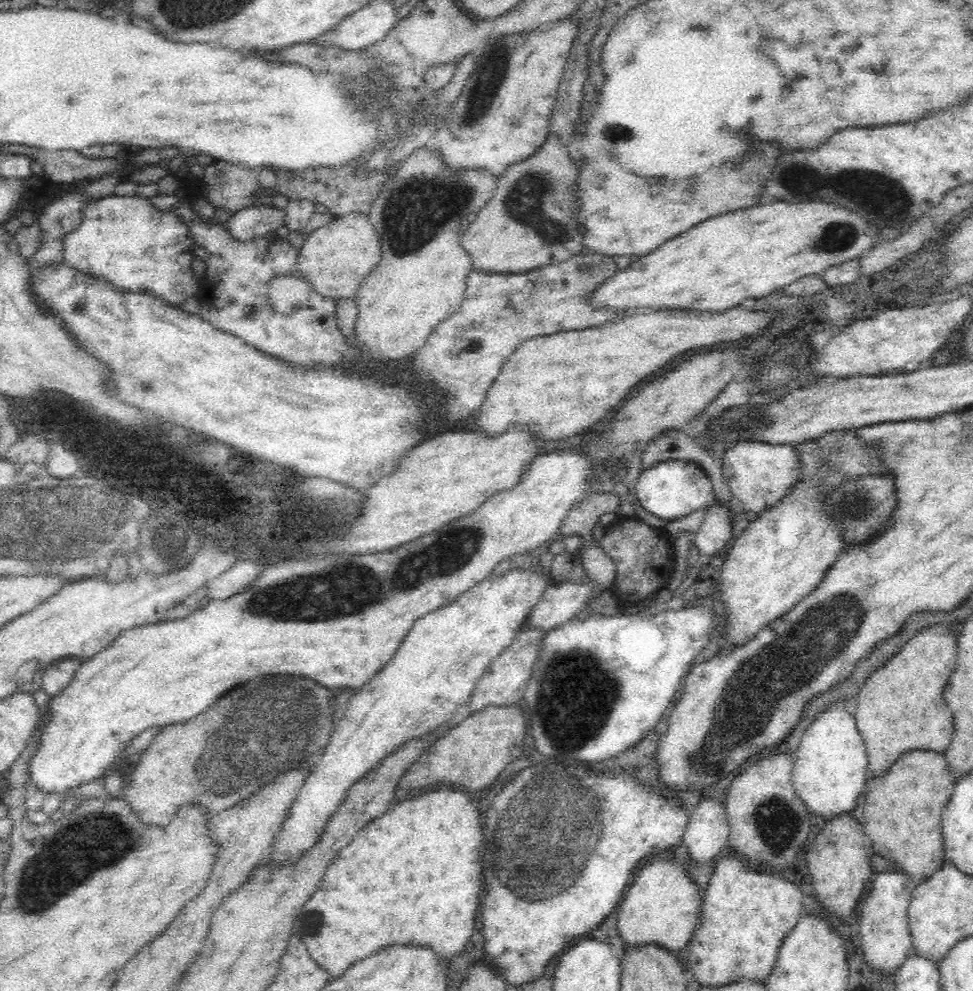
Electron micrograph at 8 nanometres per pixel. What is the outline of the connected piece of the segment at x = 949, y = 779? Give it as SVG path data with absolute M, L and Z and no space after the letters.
M908 748L888 766L884 774L882 772L878 776L874 774L869 773L865 780L866 794L862 804L864 830L868 835L869 846L876 854L903 866L909 876L925 878L941 866L945 850L942 848L941 813L949 794L952 793L952 784L956 780L947 756L945 752L938 752L938 750Z

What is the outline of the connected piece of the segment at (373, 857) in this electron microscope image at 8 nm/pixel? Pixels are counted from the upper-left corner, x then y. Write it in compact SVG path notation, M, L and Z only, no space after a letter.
M440 781L438 786L432 786L430 790L412 796L412 798L402 798L400 802L396 802L390 810L386 810L384 814L368 820L366 824L362 824L362 828L352 836L352 840L348 840L348 844L344 848L338 850L338 854L330 860L330 864L326 866L326 872L320 878L320 884L316 884L316 890L308 896L308 900L304 902L302 910L294 916L292 927L292 935L297 935L306 943L308 950L311 952L312 958L317 960L324 968L338 975L344 972L354 960L358 960L360 956L376 950L378 946L390 944L390 942L408 942L408 940L432 940L436 944L436 948L440 948L440 952L444 954L457 954L460 952L460 946L468 940L470 932L472 932L472 918L478 910L478 892L482 888L482 868L478 864L478 850L482 844L482 822L480 822L480 812L478 808L472 804L472 798L454 788L452 784L446 781Z

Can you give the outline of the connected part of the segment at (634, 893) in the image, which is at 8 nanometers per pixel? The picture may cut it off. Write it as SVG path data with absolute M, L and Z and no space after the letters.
M654 851L638 863L634 874L629 879L630 886L620 902L617 926L621 937L630 945L656 941L678 953L691 940L699 920L699 906L703 895L694 884L694 880L686 874L684 866L674 856L662 856L661 851Z

